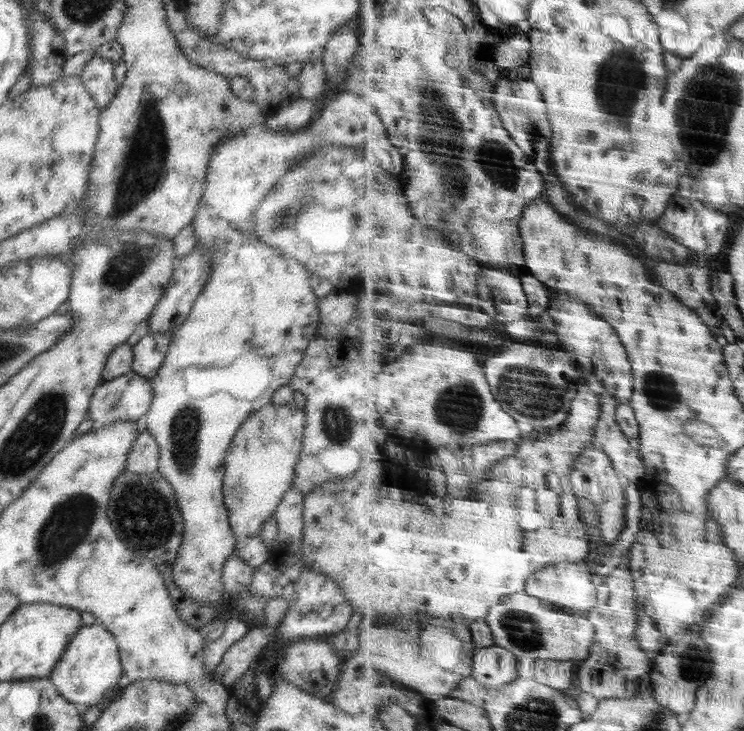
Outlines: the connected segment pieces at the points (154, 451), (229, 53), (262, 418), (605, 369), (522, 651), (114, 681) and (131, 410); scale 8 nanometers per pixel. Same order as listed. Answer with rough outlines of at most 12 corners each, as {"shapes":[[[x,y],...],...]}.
{"shapes":[[[144,431],[130,447],[124,469],[151,474],[158,468],[157,442]],[[190,28],[174,38],[186,58],[247,78],[266,117],[300,98],[286,64],[248,58]],[[268,404],[238,428],[224,505],[259,537],[293,485],[305,412]],[[551,290],[562,350],[590,356],[621,404],[635,374],[617,328],[591,304]],[[525,591],[486,619],[522,660],[584,661],[587,614]],[[82,624],[48,677],[82,710],[120,682],[118,645]],[[130,370],[94,388],[100,426],[149,411],[151,380]]]}

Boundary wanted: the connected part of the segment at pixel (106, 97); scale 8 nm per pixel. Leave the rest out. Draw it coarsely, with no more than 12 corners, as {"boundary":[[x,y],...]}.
{"boundary":[[94,56],[80,78],[99,109],[118,90],[114,67]]}

